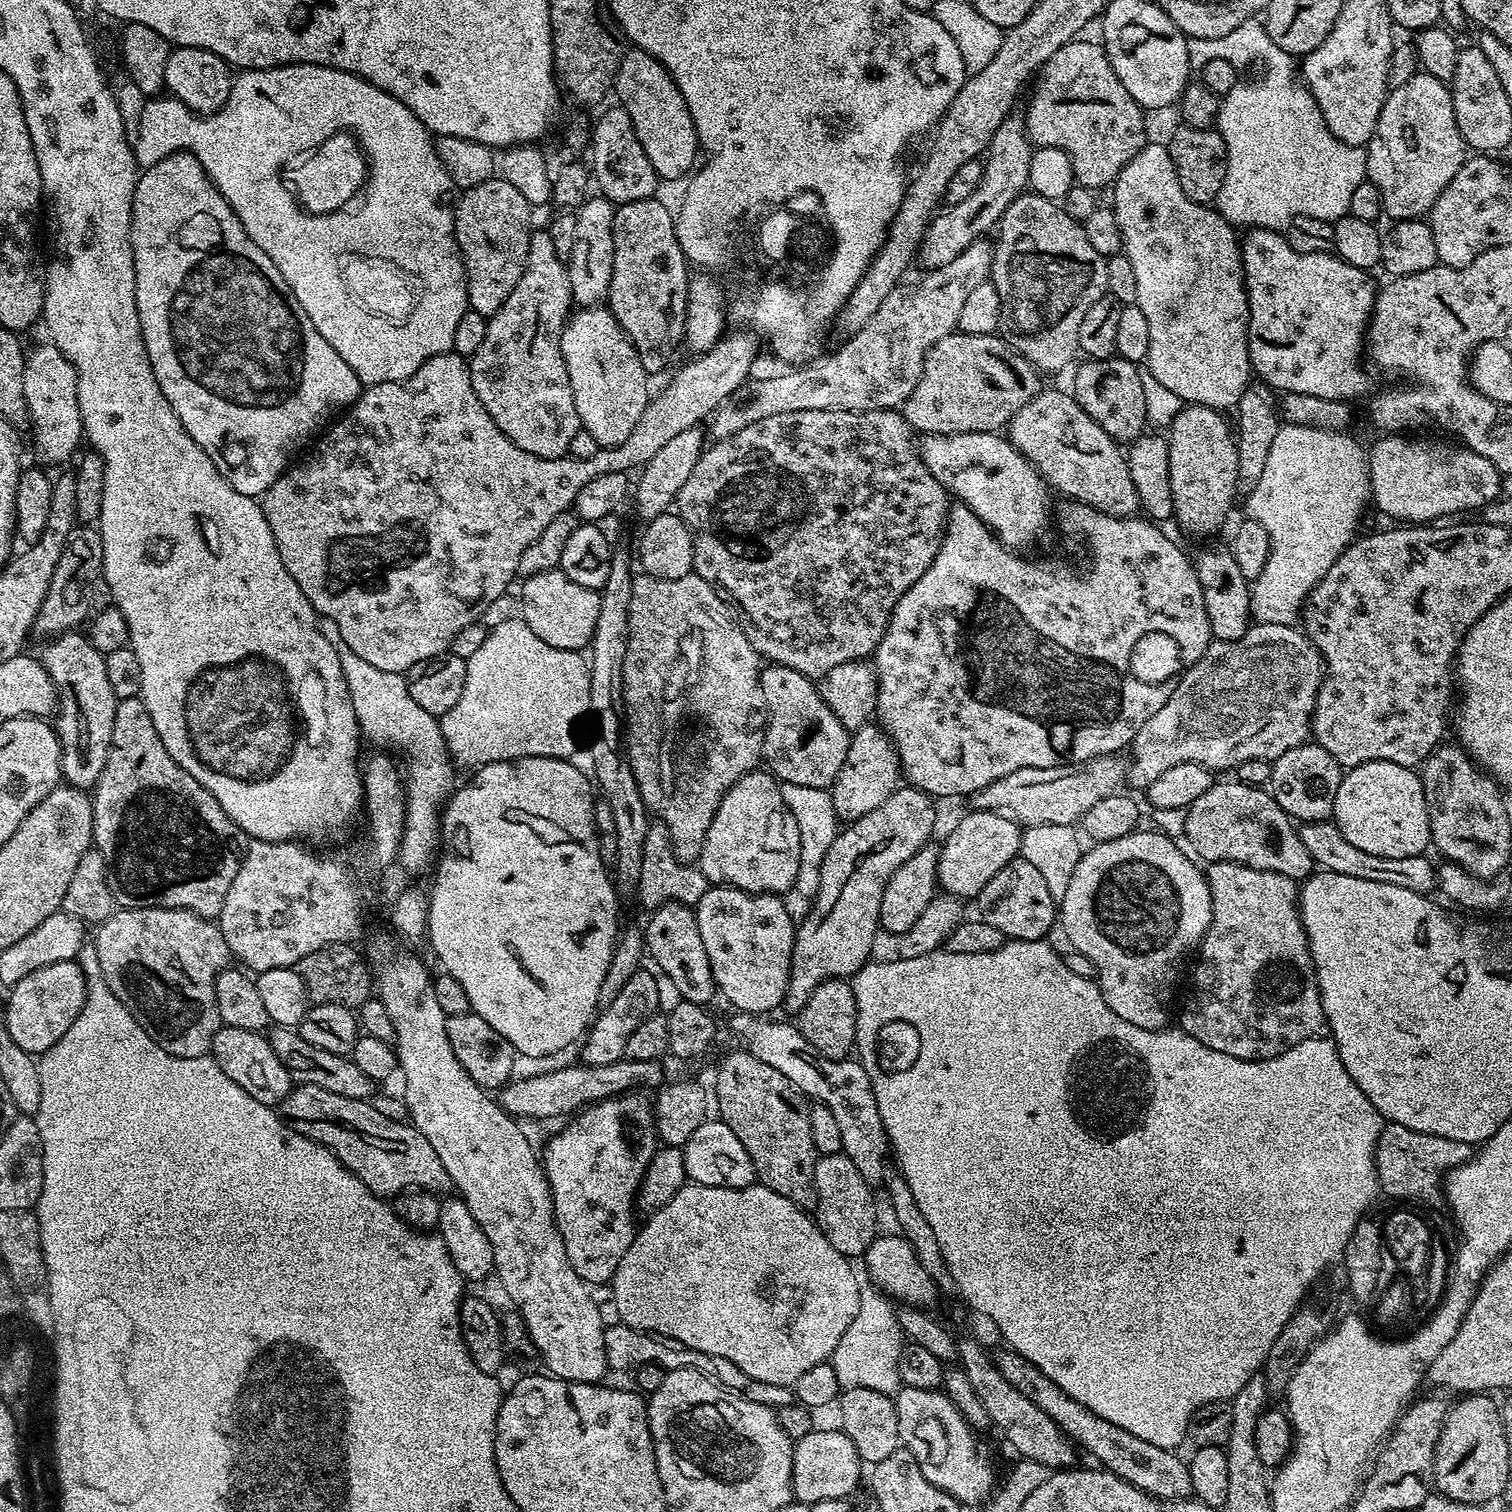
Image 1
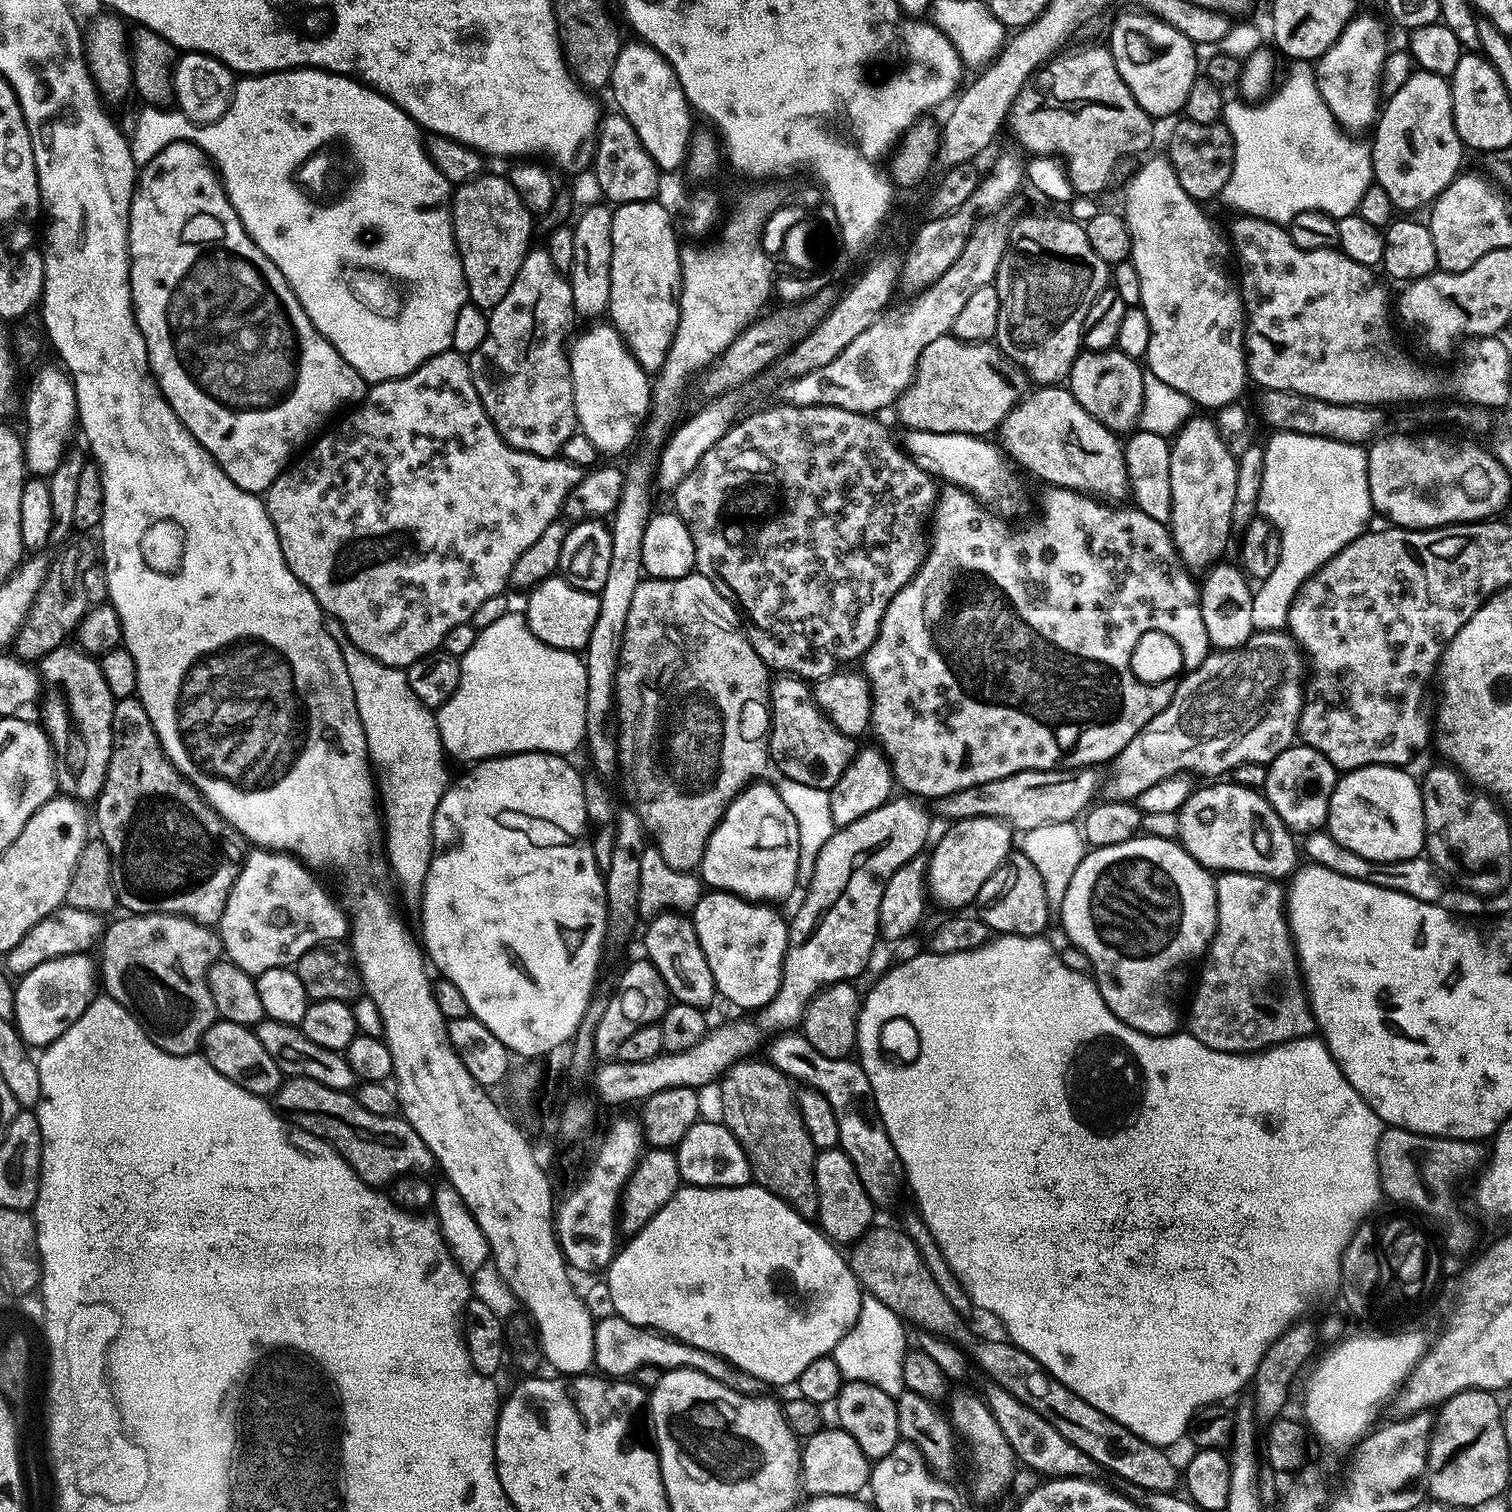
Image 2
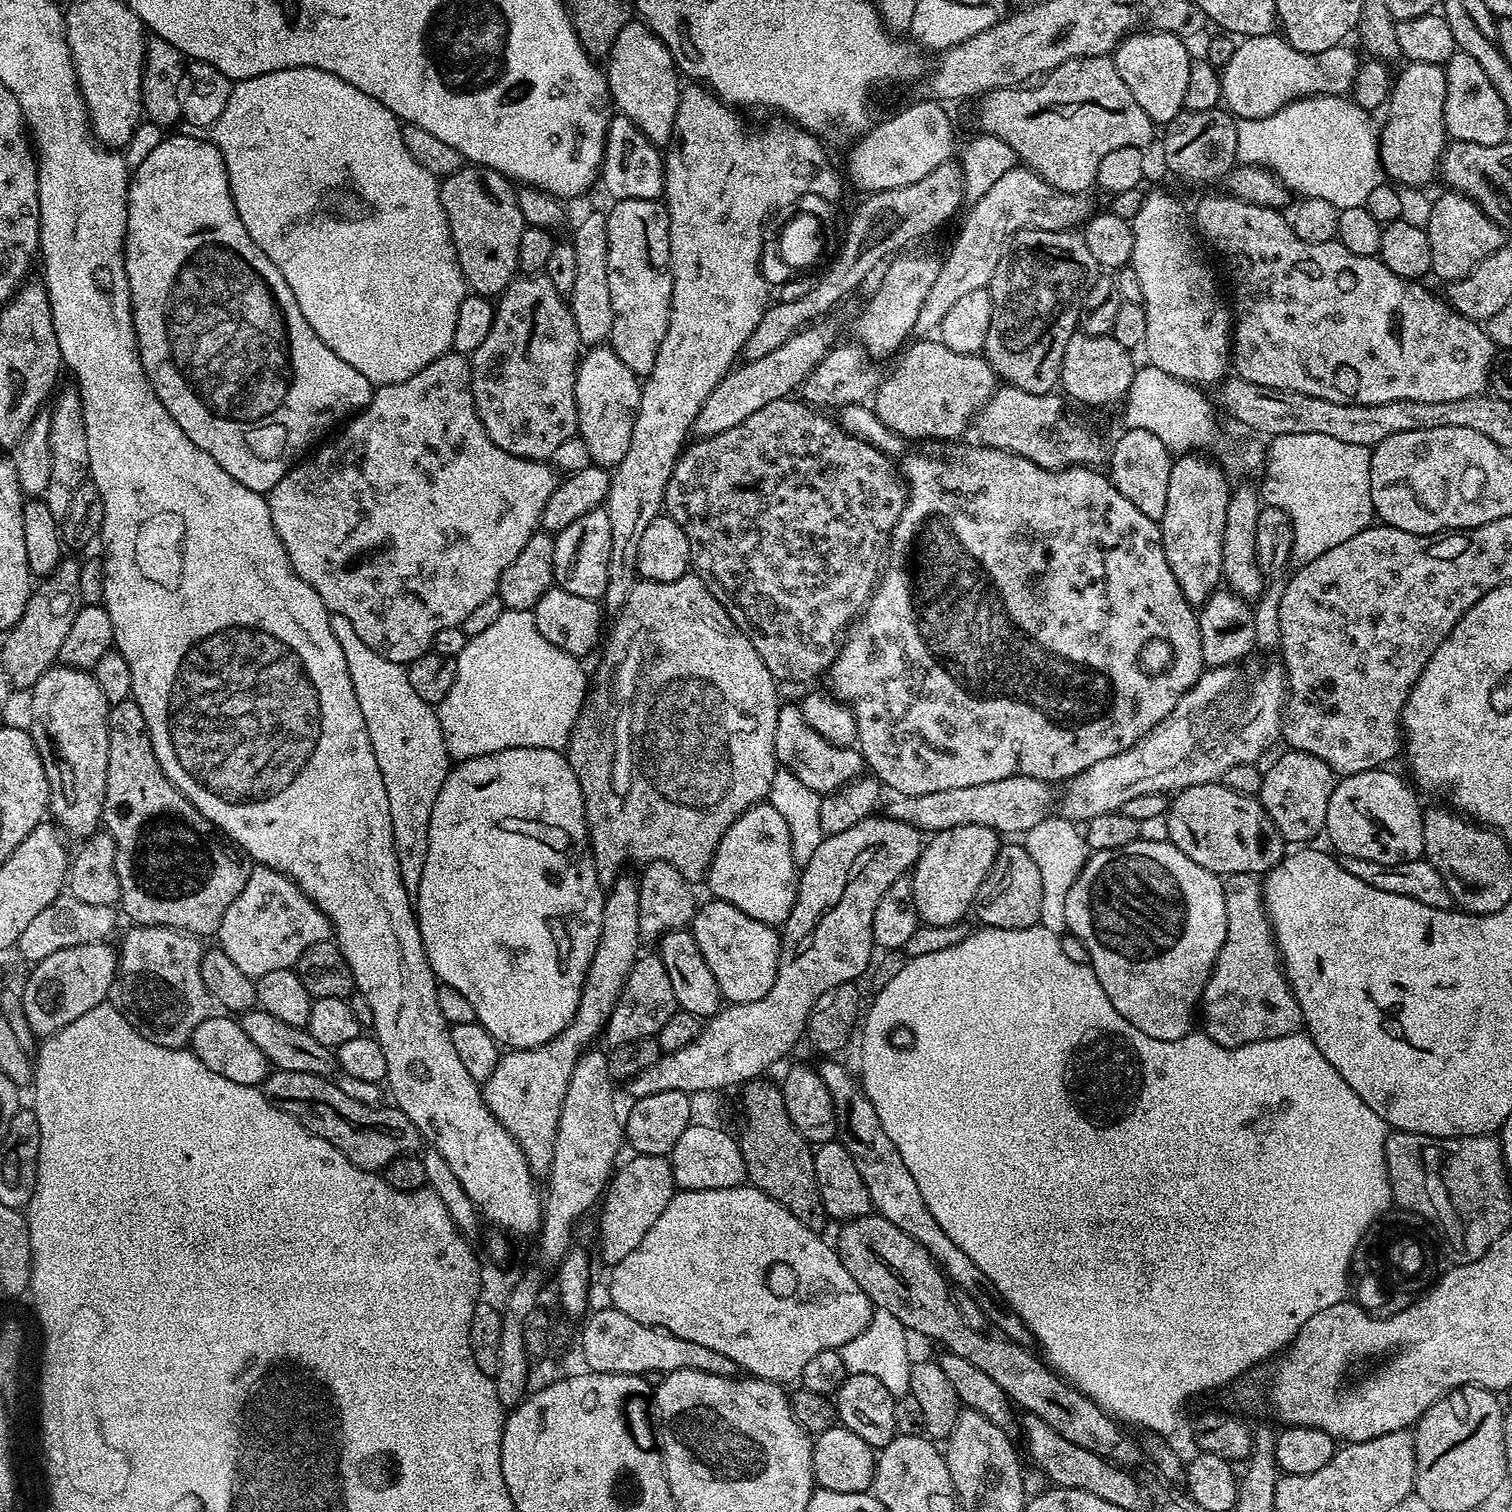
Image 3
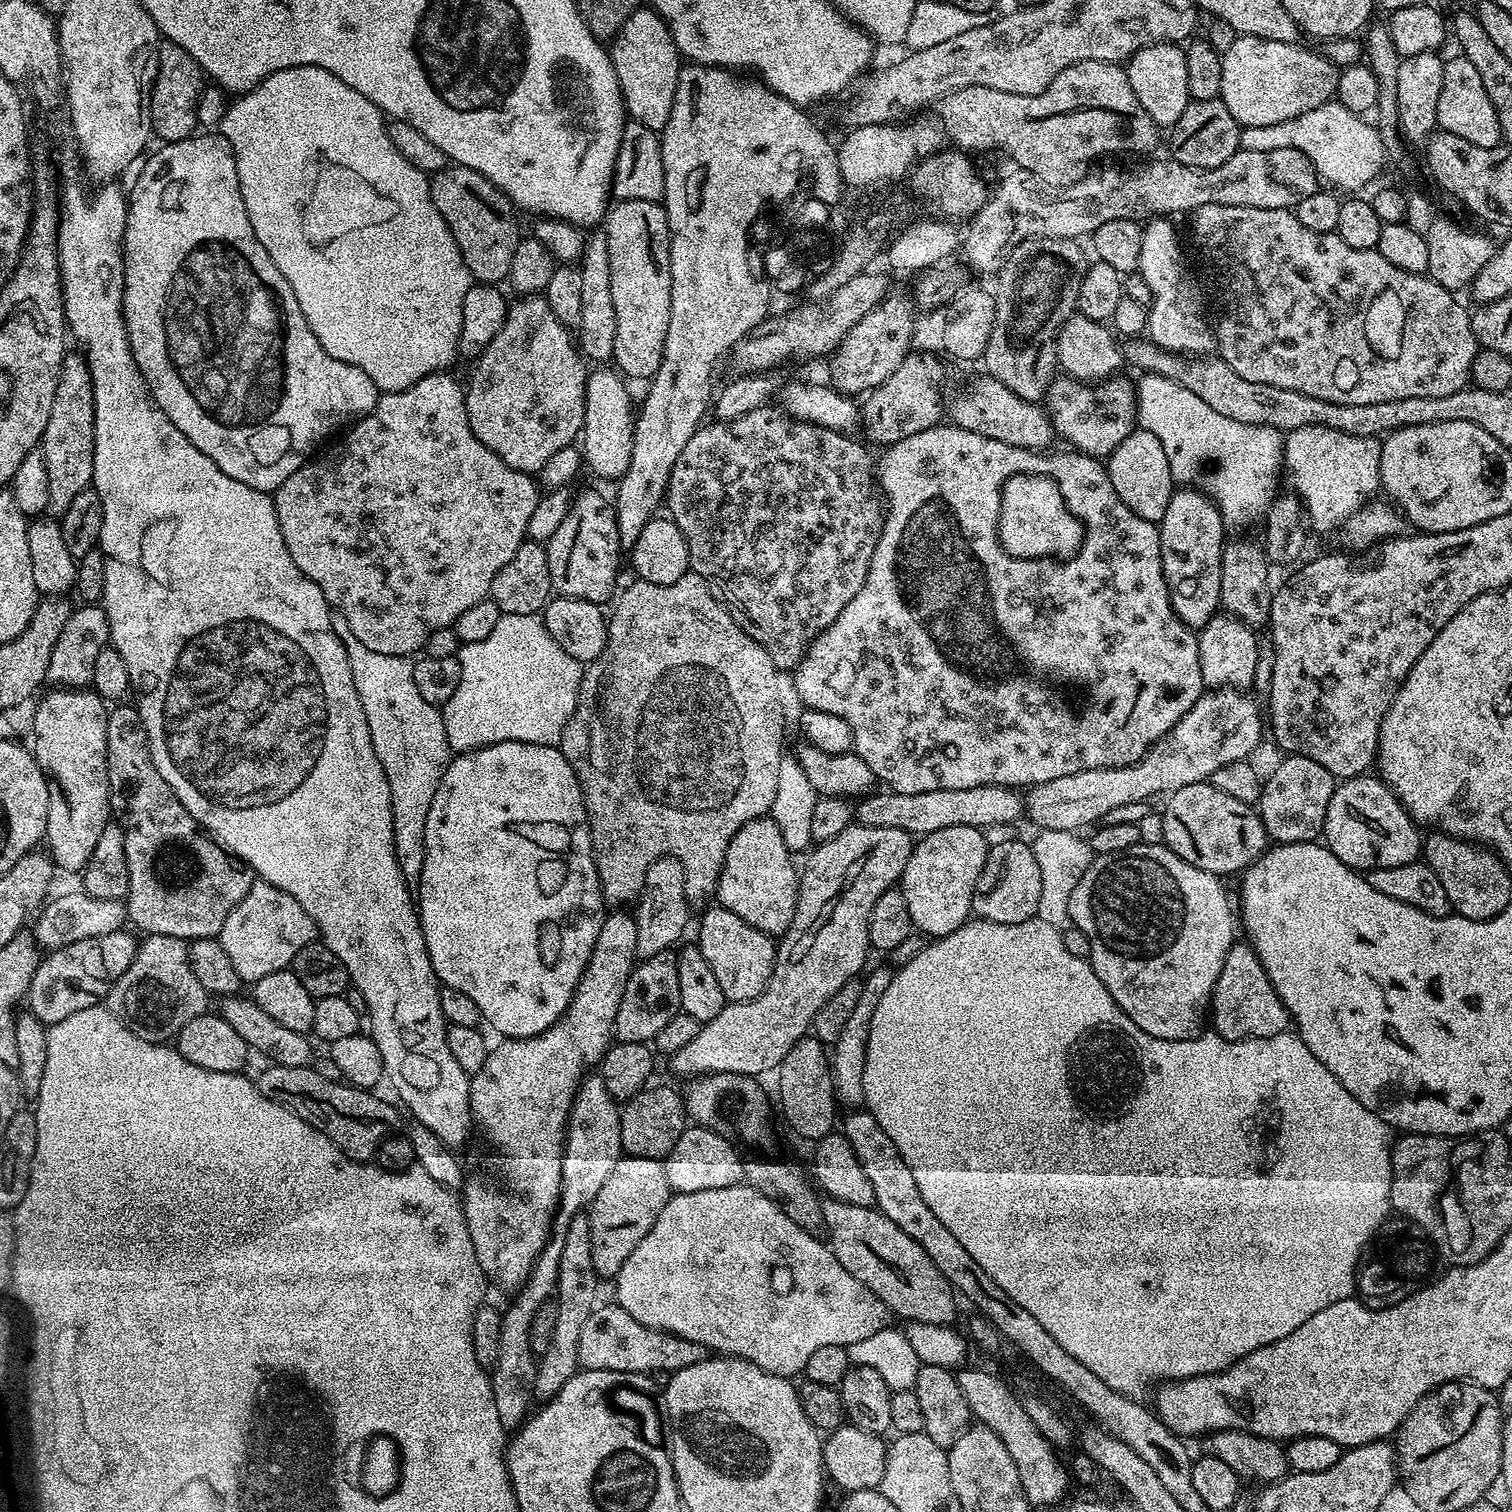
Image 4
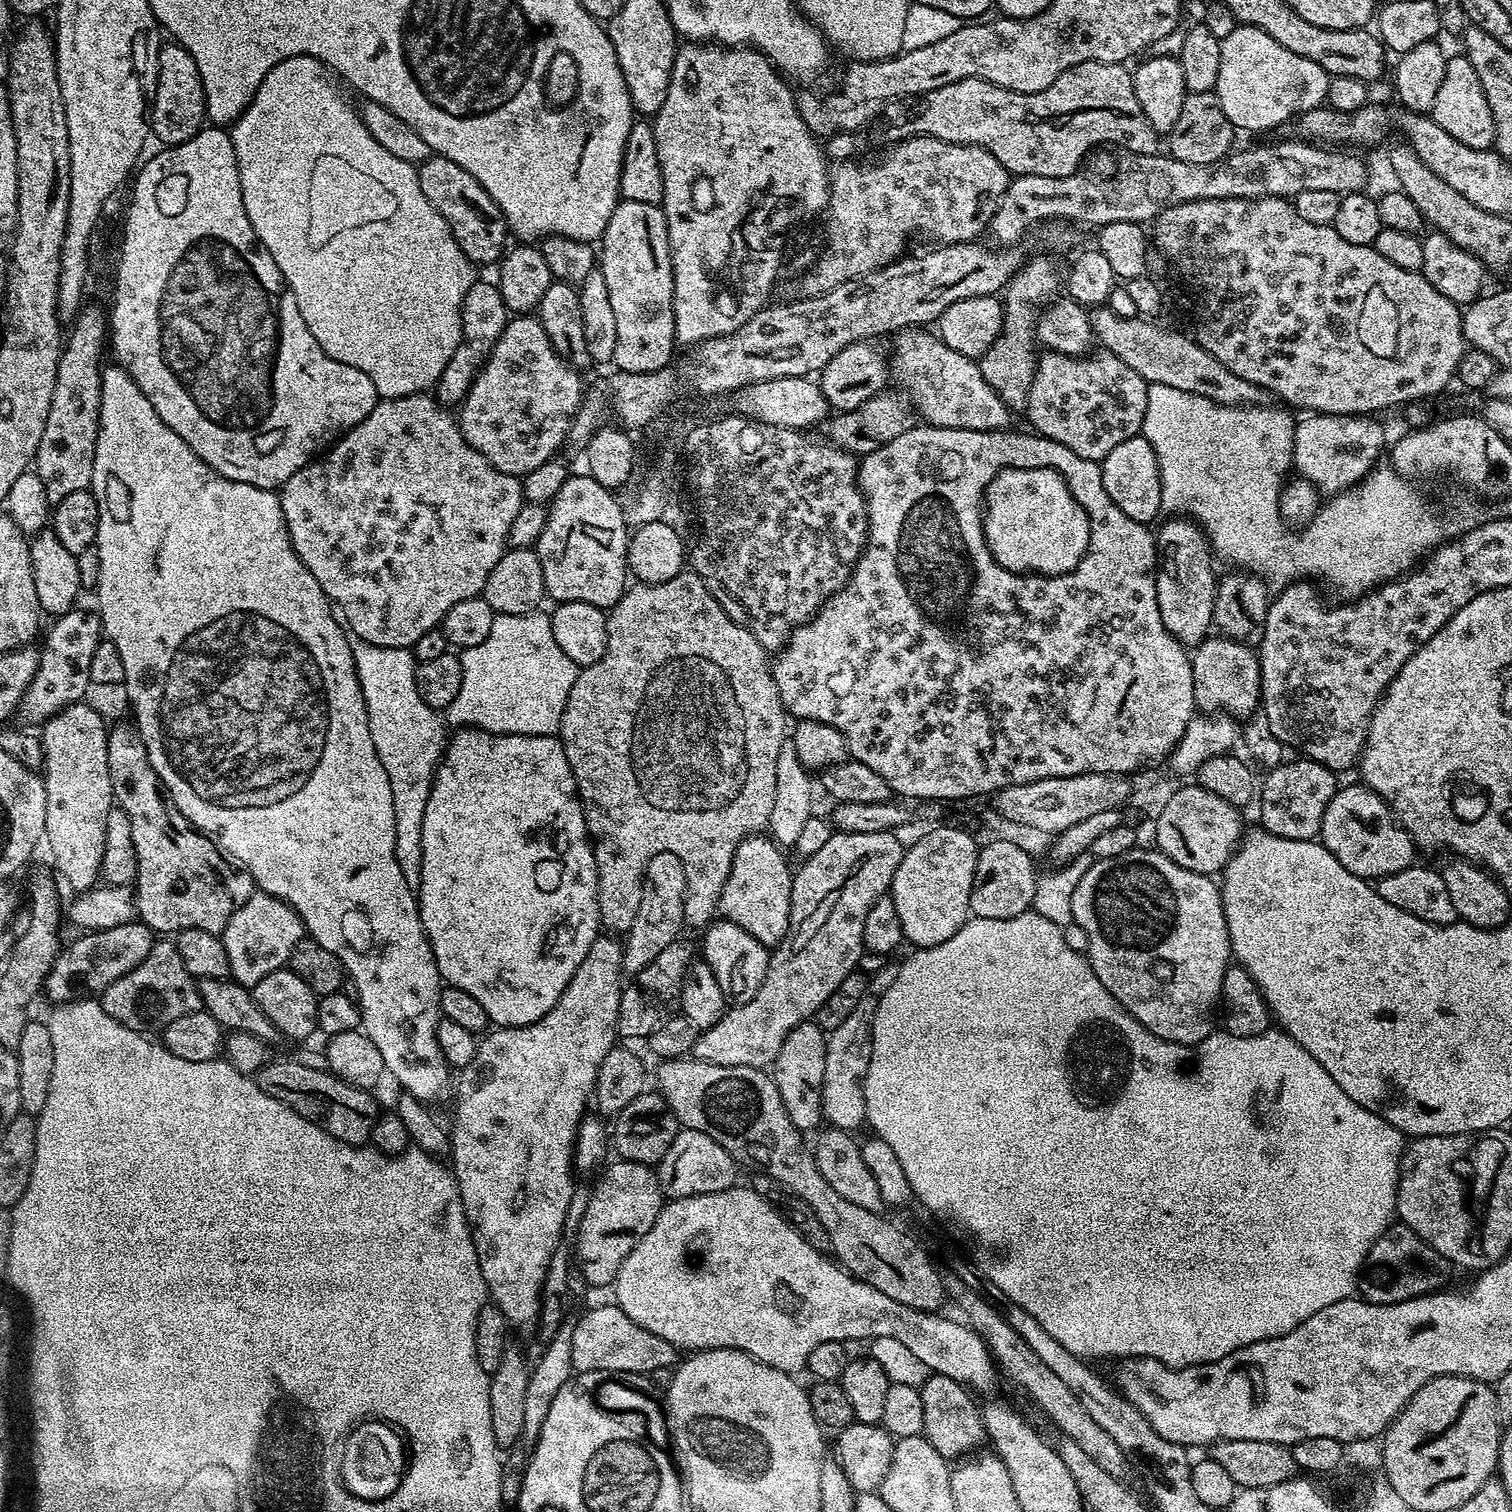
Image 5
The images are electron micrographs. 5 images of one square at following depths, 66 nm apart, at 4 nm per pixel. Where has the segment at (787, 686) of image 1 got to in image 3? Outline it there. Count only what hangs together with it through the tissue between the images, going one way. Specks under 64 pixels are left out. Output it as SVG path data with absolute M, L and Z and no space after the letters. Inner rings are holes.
M796 706L781 707L778 726L774 730L774 750L779 767L794 774L794 778L798 778L798 782L803 782L805 786L810 786L810 790L821 794L846 786L866 768L863 756L855 747L843 748L826 742L826 738L822 738L818 730L814 730L805 722L799 707Z

